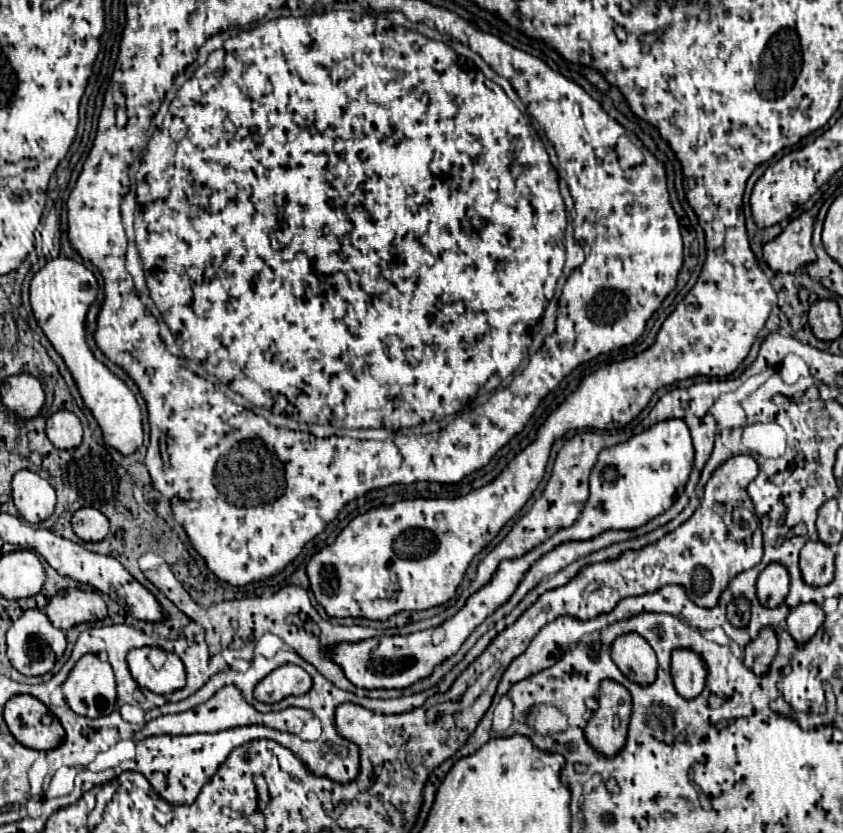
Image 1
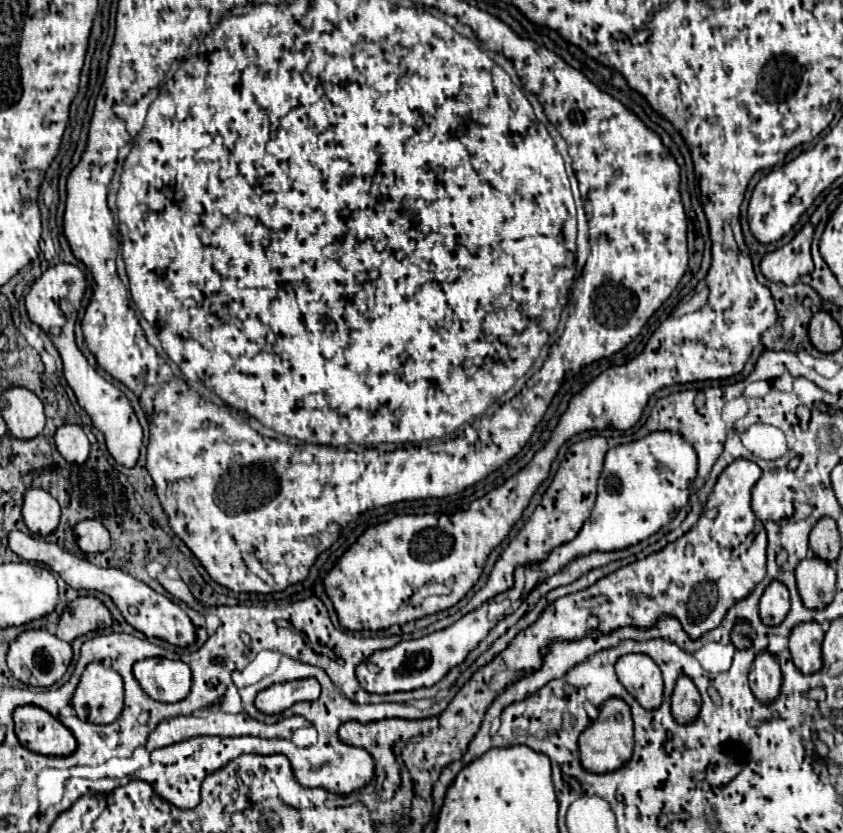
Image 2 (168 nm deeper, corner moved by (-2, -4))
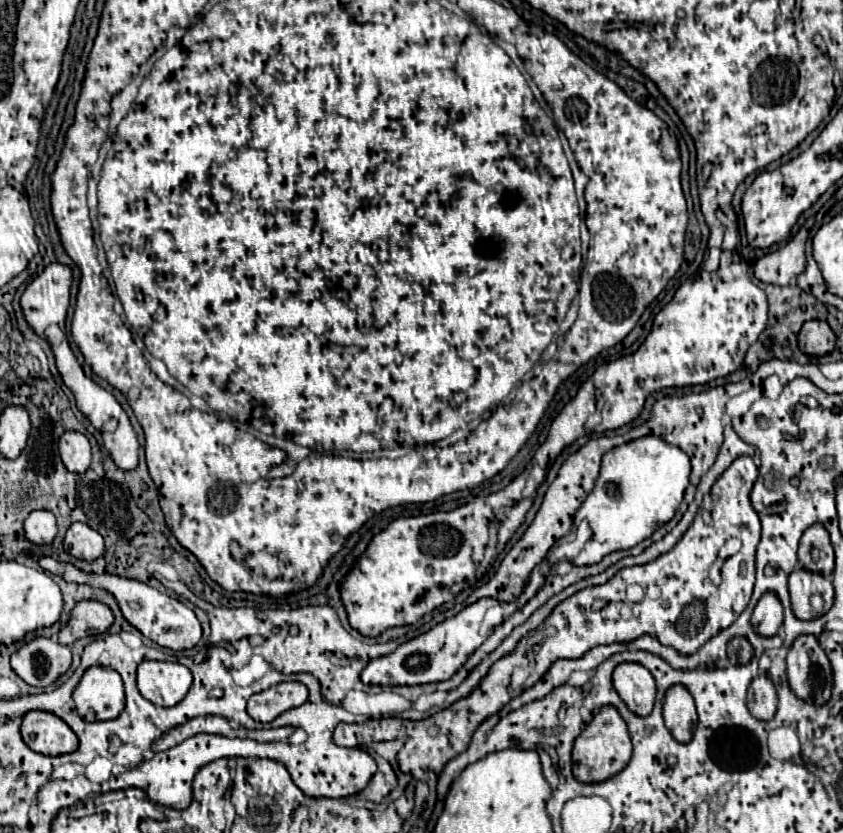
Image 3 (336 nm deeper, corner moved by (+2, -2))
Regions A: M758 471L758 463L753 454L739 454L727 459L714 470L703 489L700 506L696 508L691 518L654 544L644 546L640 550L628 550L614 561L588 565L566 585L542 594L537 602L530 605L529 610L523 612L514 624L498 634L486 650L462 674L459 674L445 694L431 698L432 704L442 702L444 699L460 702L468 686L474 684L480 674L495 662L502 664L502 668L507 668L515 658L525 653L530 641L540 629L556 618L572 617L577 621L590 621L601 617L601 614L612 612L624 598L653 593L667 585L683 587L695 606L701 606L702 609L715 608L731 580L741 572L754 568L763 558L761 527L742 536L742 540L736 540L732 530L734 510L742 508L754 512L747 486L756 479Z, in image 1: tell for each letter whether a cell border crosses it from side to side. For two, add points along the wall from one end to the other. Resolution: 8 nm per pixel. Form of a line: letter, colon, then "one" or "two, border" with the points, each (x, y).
A: one

